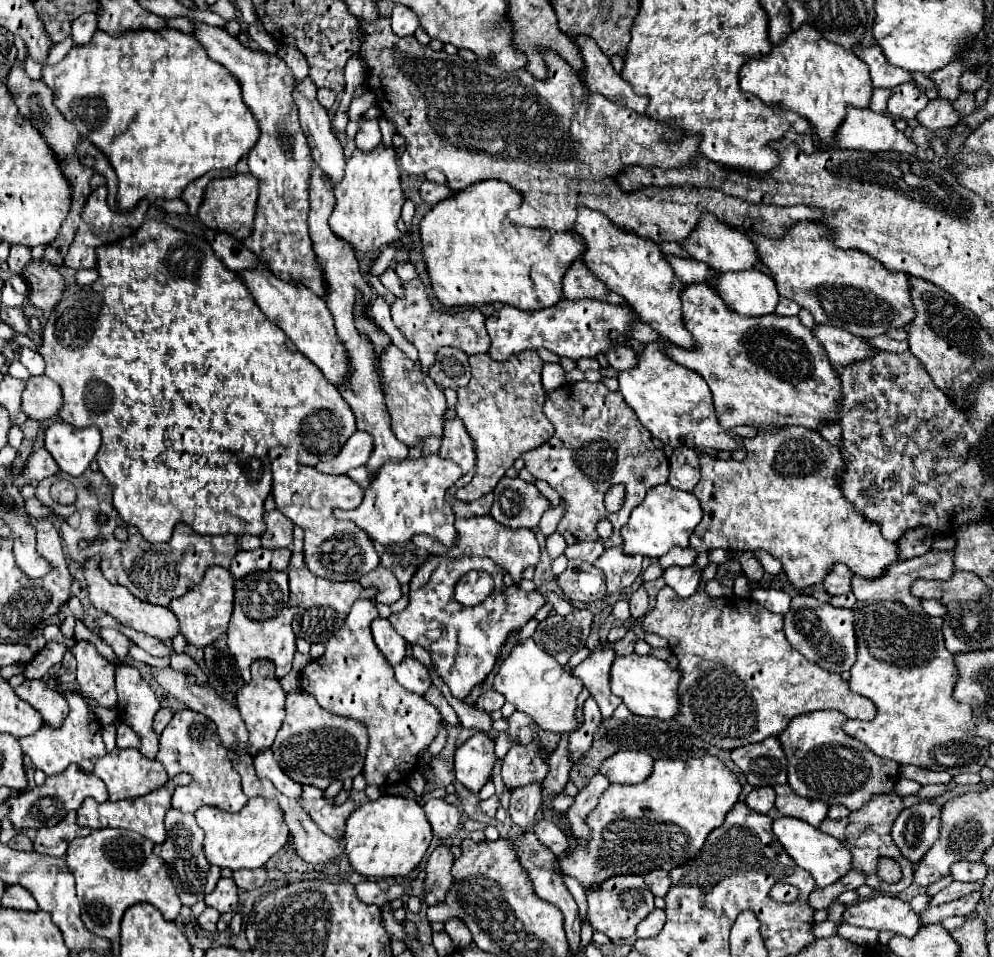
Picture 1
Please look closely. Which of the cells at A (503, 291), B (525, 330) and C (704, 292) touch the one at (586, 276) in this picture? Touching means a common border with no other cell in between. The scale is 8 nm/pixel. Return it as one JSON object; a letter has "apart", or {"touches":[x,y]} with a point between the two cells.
{"A":{"touches":[564,275]},"B":{"touches":[594,298]},"C":"apart"}

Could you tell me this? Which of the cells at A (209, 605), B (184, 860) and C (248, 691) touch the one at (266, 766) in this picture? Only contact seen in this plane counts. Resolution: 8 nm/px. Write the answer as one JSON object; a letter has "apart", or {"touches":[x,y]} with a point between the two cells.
{"A":"apart","B":"apart","C":{"touches":[260,751]}}

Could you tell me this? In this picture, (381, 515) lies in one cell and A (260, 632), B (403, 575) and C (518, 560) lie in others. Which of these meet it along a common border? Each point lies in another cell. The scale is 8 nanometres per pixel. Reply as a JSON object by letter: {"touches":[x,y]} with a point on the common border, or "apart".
{"A":"apart","B":{"touches":[395,544]},"C":{"touches":[438,539]}}

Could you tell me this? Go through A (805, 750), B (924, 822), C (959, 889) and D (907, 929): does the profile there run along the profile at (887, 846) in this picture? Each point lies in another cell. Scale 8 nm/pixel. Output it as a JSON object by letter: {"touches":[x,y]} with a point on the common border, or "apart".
{"A":{"touches":[871,798]},"B":{"touches":[896,845]},"C":"apart","D":{"touches":[887,893]}}

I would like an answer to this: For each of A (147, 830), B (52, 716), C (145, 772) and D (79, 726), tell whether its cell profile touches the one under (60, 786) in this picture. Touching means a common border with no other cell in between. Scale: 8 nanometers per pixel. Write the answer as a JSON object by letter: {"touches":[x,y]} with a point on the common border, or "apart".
{"A":{"touches":[94,800]},"B":"apart","C":{"touches":[102,782]},"D":{"touches":[68,766]}}

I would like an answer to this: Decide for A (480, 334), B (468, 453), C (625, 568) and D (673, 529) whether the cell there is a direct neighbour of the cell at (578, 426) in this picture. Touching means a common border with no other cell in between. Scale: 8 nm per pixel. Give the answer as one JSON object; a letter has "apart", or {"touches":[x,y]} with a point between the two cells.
{"A":"apart","B":"apart","C":{"touches":[613,546]},"D":{"touches":[633,508]}}

